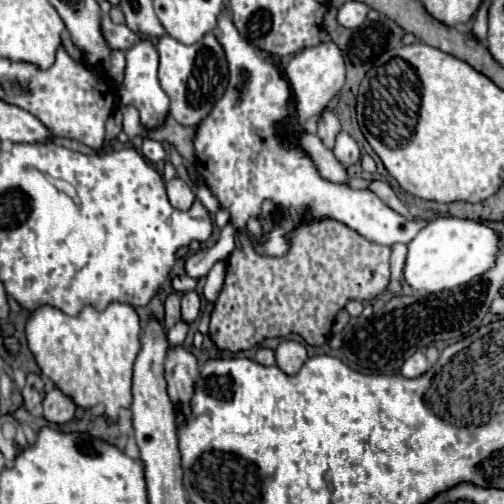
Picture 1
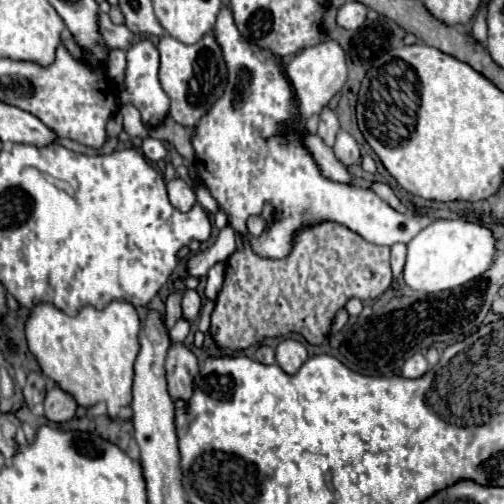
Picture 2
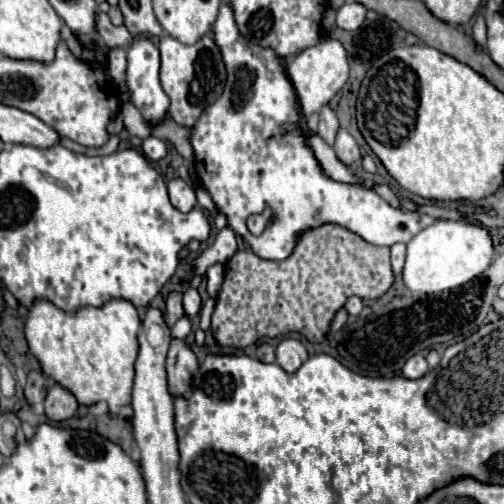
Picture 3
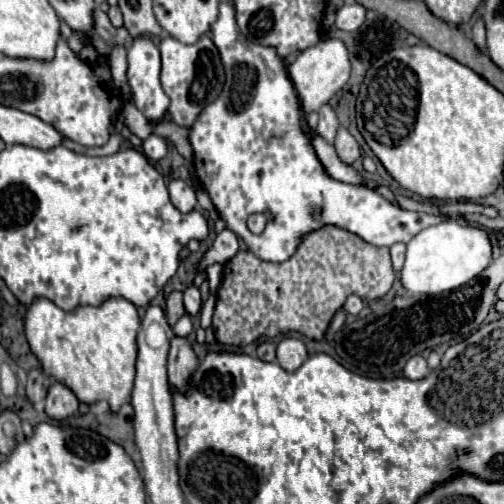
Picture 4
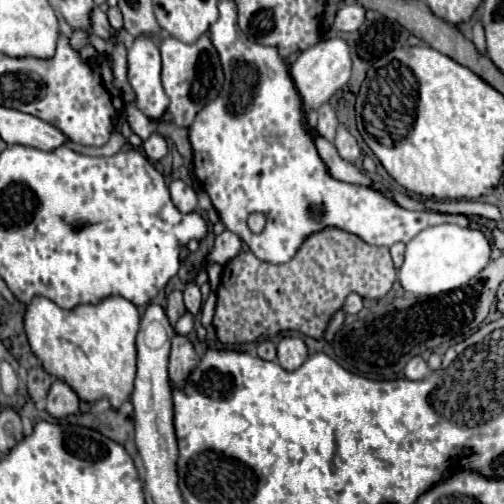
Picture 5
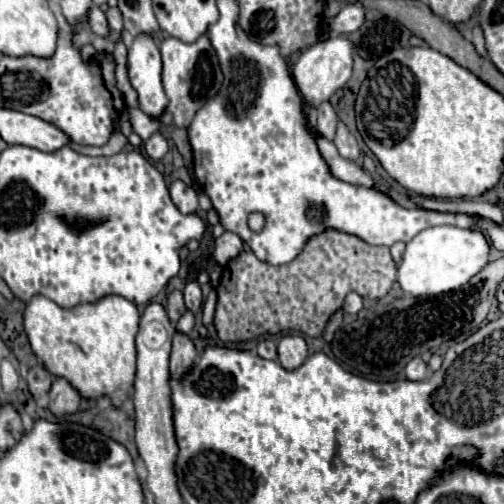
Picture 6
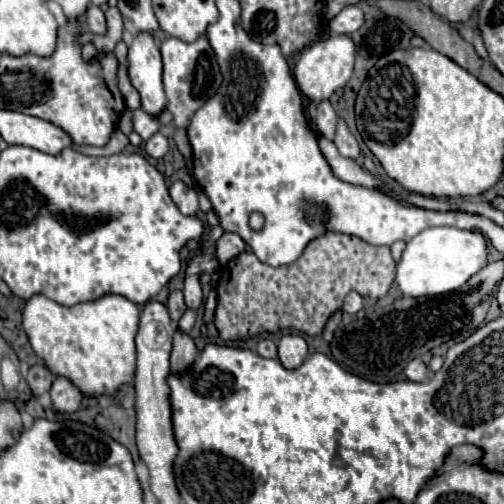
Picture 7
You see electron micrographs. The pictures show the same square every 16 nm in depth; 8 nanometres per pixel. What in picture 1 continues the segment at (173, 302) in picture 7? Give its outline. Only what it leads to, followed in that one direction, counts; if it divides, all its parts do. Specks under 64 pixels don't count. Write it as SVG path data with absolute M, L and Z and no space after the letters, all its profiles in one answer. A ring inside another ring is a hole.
M172 292L168 298L166 298L166 302L164 302L164 306L166 306L166 316L164 316L164 326L166 328L172 328L180 318L182 318L182 312L180 312L180 294L178 292Z

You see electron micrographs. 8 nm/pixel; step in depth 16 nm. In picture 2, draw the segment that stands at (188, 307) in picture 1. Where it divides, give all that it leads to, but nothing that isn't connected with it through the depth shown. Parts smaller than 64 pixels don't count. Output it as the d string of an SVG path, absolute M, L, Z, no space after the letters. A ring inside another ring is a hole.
M186 290L184 292L184 300L182 300L182 310L184 310L184 318L194 320L200 312L200 296L196 290Z

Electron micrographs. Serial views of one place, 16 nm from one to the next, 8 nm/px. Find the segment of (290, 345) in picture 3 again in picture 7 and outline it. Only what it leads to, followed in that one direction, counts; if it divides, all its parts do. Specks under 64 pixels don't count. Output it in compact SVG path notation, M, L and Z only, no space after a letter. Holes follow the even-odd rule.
M284 334L278 342L278 358L284 368L298 368L308 354L308 344L298 334Z

